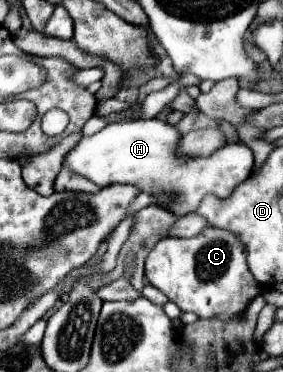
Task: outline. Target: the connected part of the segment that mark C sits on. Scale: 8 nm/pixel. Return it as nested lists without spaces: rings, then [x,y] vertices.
[[[205,229],[203,233],[199,233],[197,237],[191,239],[179,239],[179,237],[167,237],[161,239],[153,251],[149,253],[147,261],[145,261],[145,279],[157,287],[159,291],[163,291],[169,301],[173,301],[181,311],[191,311],[197,317],[221,317],[221,319],[229,319],[235,317],[239,313],[245,311],[245,307],[249,305],[249,301],[261,293],[259,283],[255,281],[253,273],[247,267],[247,253],[245,247],[241,245],[241,241],[235,239],[235,235],[231,231],[225,229]]]

